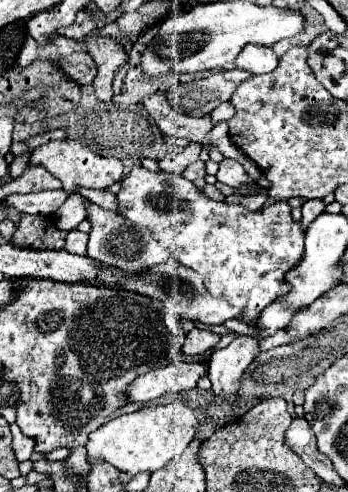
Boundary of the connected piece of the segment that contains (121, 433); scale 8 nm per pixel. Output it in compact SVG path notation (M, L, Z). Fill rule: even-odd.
M182 401L166 405L148 405L134 413L124 413L108 423L104 423L96 433L90 433L86 451L90 459L102 459L112 463L118 471L128 471L132 475L142 471L156 471L166 467L170 461L178 459L200 427L198 411Z

